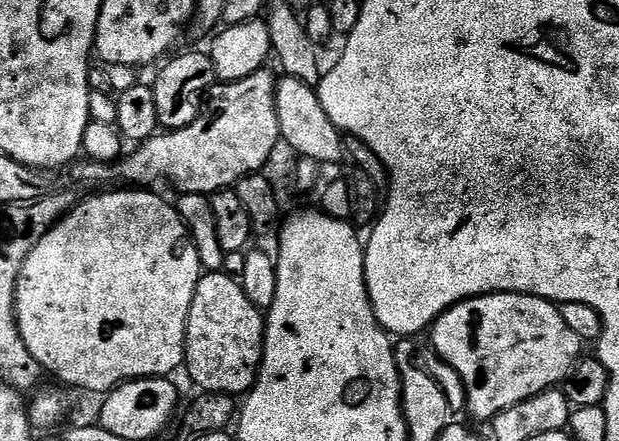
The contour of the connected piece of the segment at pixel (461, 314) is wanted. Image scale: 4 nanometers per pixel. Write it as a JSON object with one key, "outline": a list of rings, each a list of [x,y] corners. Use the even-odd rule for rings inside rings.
{"outline":[[[482,294],[480,298],[469,298],[466,302],[456,302],[454,306],[449,307],[444,314],[438,316],[437,321],[431,327],[431,335],[433,334],[432,349],[435,353],[446,362],[462,380],[465,386],[465,405],[467,414],[485,424],[492,423],[493,418],[507,408],[511,408],[515,404],[519,404],[523,400],[527,400],[536,394],[542,394],[545,390],[551,390],[560,387],[565,379],[569,377],[569,373],[573,367],[577,365],[582,357],[583,343],[579,336],[575,336],[575,332],[571,332],[571,328],[567,328],[567,324],[563,321],[560,309],[547,298],[537,298],[534,294]]]}

